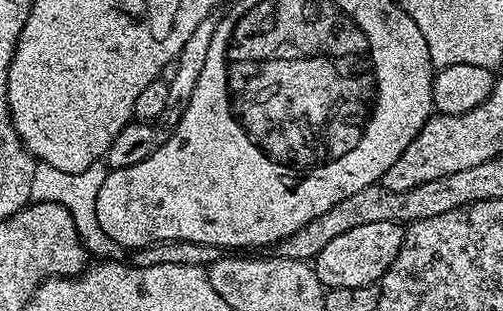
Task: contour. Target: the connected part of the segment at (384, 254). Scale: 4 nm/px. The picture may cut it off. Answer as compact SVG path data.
M384 222L383 224L363 224L359 228L351 228L351 232L343 232L343 236L335 236L323 252L315 259L318 278L325 288L359 288L380 283L381 277L391 268L395 256L399 256L399 248L405 239L406 227L400 222Z

